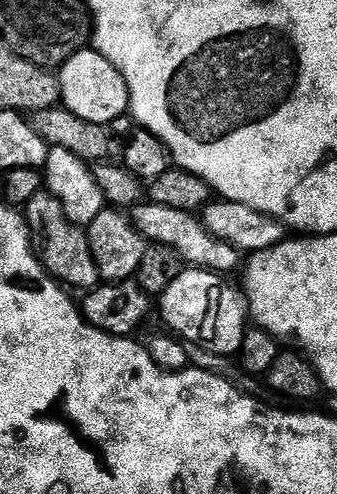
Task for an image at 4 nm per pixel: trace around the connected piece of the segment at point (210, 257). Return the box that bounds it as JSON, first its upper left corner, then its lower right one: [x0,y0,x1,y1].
[132,202,243,273]

